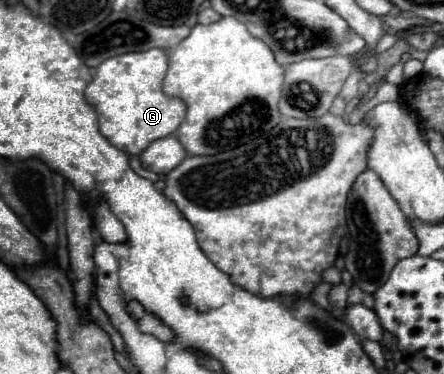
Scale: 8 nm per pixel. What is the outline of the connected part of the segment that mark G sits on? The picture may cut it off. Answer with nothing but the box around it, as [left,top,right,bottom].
[85,48,185,156]

